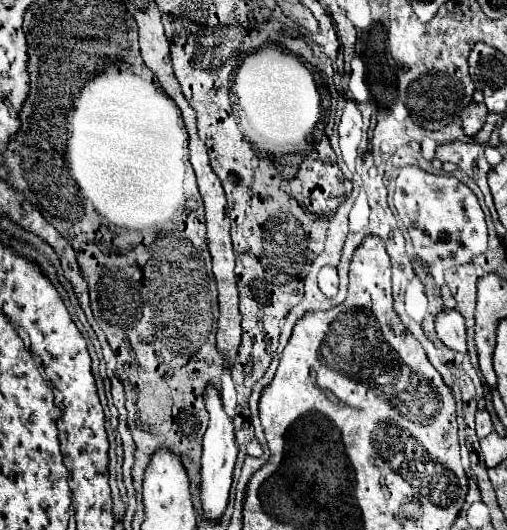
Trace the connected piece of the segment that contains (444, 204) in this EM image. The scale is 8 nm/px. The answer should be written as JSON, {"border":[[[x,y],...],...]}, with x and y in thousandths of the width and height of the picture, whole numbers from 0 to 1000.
{"border":[[[797,313],[781,336],[777,389],[813,449],[821,479],[844,498],[892,506],[931,494],[931,487],[959,472],[963,438],[943,374],[895,332],[864,332],[824,313]]]}

